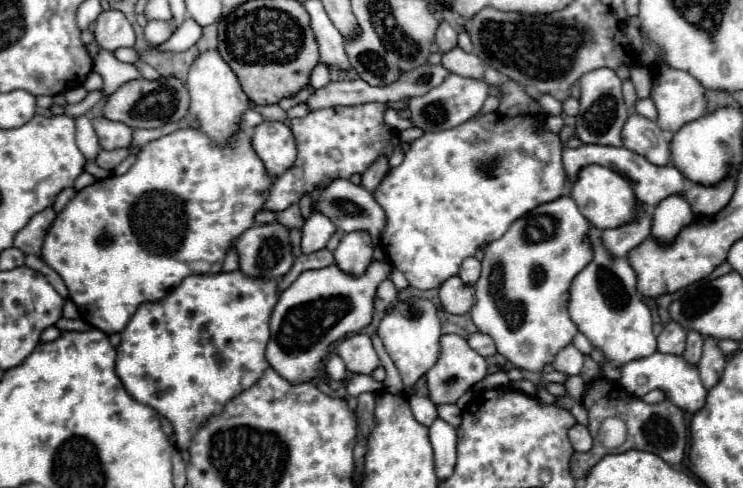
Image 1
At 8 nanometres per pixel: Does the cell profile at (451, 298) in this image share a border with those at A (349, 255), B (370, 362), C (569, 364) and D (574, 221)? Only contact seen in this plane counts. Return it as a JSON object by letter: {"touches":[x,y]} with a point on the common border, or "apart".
{"A":"apart","B":"apart","C":"apart","D":{"touches":[474,298]}}

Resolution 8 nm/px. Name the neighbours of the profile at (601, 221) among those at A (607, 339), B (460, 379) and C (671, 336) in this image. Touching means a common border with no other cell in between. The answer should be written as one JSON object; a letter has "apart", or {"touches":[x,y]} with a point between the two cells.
{"A":{"touches":[596,227]},"B":"apart","C":"apart"}

